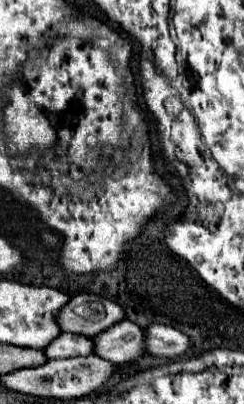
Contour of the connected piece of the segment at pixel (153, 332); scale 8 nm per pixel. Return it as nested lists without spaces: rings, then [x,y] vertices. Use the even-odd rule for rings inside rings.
[[[151,323],[147,329],[143,329],[143,333],[145,333],[145,351],[149,355],[175,359],[185,355],[185,351],[189,349],[189,337],[175,327]]]

